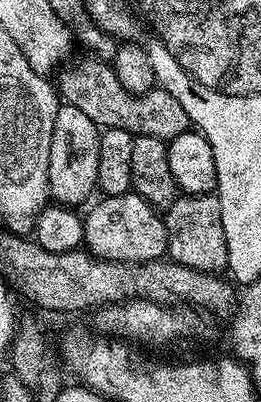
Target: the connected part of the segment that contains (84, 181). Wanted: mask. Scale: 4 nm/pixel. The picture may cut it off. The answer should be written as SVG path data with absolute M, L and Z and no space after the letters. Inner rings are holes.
M62 102L55 116L54 132L51 133L49 161L49 194L54 204L76 208L89 194L97 191L99 177L99 141L101 131L75 105Z

